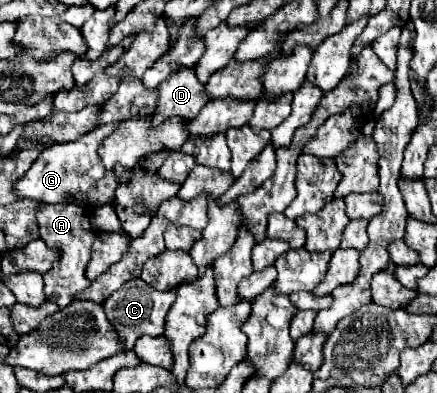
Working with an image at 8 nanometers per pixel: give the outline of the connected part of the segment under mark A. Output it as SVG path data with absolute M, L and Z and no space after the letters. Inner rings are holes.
M42 205L38 211L38 225L42 241L48 247L60 251L60 259L52 265L48 273L44 273L44 293L48 301L54 301L60 309L64 309L72 303L72 297L78 291L84 291L90 285L84 271L92 253L94 231L86 209L80 205Z

